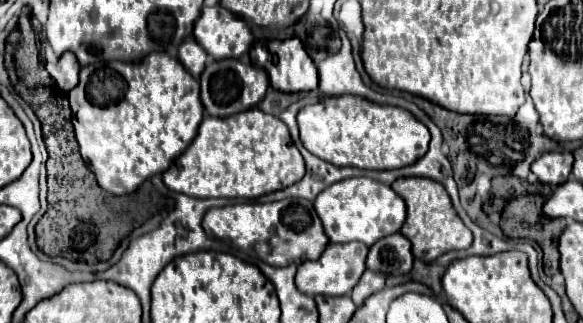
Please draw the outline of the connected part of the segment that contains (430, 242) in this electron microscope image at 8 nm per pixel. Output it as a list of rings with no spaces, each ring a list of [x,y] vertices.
[[[400,177],[392,183],[392,189],[406,201],[408,217],[400,229],[412,243],[412,253],[424,263],[432,263],[436,257],[452,249],[468,249],[472,245],[472,233],[454,211],[450,197],[442,183],[428,177]]]

